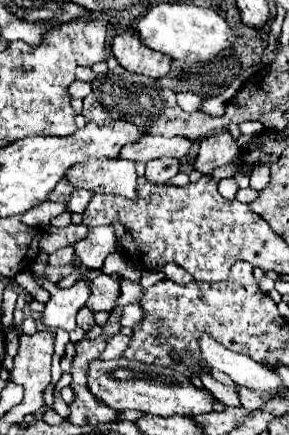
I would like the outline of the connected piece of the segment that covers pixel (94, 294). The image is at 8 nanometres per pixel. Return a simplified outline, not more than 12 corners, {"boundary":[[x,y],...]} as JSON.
{"boundary":[[99,275],[85,303],[93,313],[113,311],[119,281]]}

